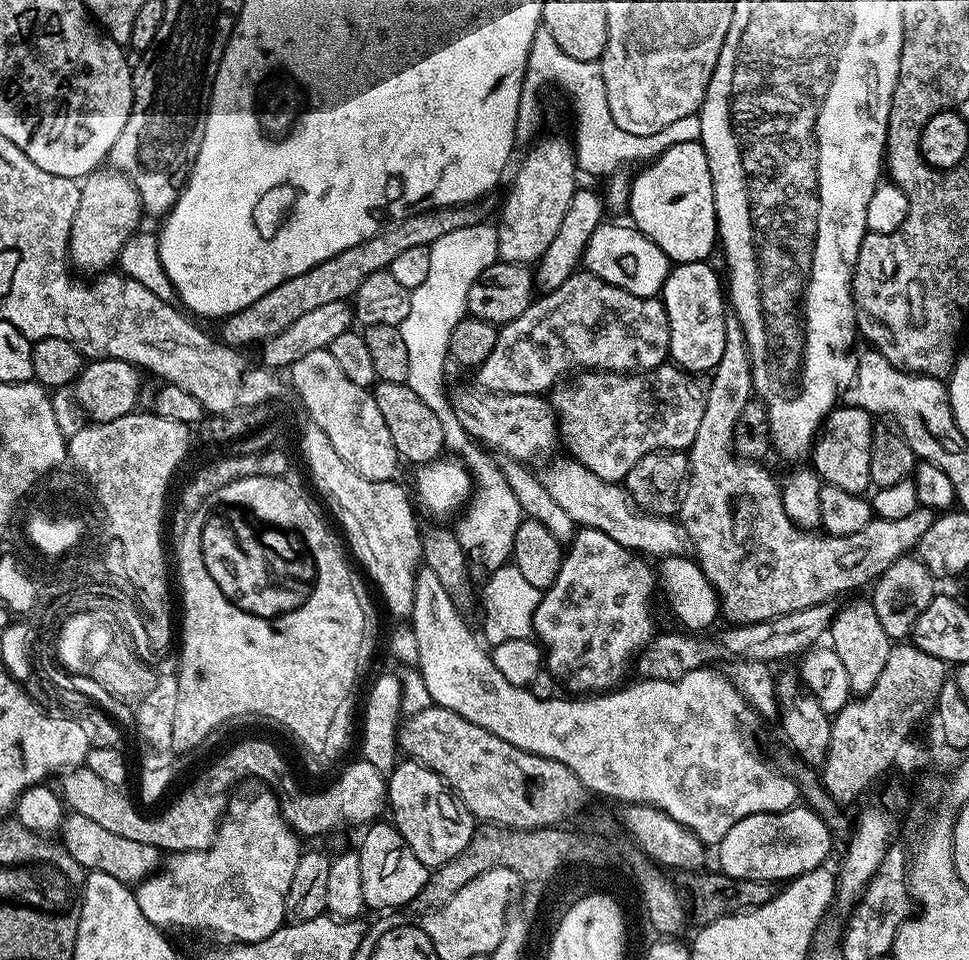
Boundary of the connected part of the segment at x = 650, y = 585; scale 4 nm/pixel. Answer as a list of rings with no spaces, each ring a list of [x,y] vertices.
[[[580,528],[575,536],[567,542],[564,561],[558,570],[558,578],[554,578],[554,582],[549,588],[543,589],[538,602],[538,610],[534,610],[534,626],[532,627],[535,639],[542,649],[543,663],[550,670],[550,674],[554,674],[554,678],[560,684],[561,689],[568,691],[569,688],[572,691],[569,693],[572,694],[599,694],[615,689],[625,679],[623,676],[627,674],[628,668],[630,672],[630,665],[640,655],[641,650],[652,641],[653,635],[657,631],[656,624],[652,621],[652,591],[655,588],[657,591],[658,576],[653,565],[651,568],[647,563],[651,564],[643,555],[633,552],[626,546],[618,546],[618,542],[614,542],[614,538],[609,538],[607,534],[602,534],[602,530]]]

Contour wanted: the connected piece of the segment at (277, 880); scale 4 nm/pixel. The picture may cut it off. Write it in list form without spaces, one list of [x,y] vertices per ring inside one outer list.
[[[275,795],[256,796],[237,816],[231,816],[221,823],[214,842],[206,850],[171,853],[159,871],[135,885],[138,906],[155,928],[217,932],[228,939],[225,941],[253,944],[262,938],[270,938],[270,934],[285,923],[286,890],[290,890],[290,878],[294,878],[294,870],[298,867],[301,837],[281,814],[280,802]]]

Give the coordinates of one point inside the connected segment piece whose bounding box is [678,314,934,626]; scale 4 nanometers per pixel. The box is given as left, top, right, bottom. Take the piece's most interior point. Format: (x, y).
(762, 565)

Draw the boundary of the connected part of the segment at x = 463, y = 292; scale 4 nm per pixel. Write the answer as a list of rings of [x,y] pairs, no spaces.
[[[481,222],[462,226],[462,230],[450,230],[450,234],[442,234],[438,242],[430,245],[430,271],[427,278],[423,280],[422,286],[411,289],[410,310],[407,311],[406,318],[399,324],[400,333],[406,342],[406,359],[410,361],[410,374],[408,375],[408,385],[434,414],[438,414],[440,419],[445,419],[450,412],[450,404],[444,394],[444,367],[450,364],[448,347],[450,346],[450,334],[454,331],[454,326],[466,315],[468,311],[468,294],[470,286],[491,264],[498,260],[498,234],[495,223]]]

